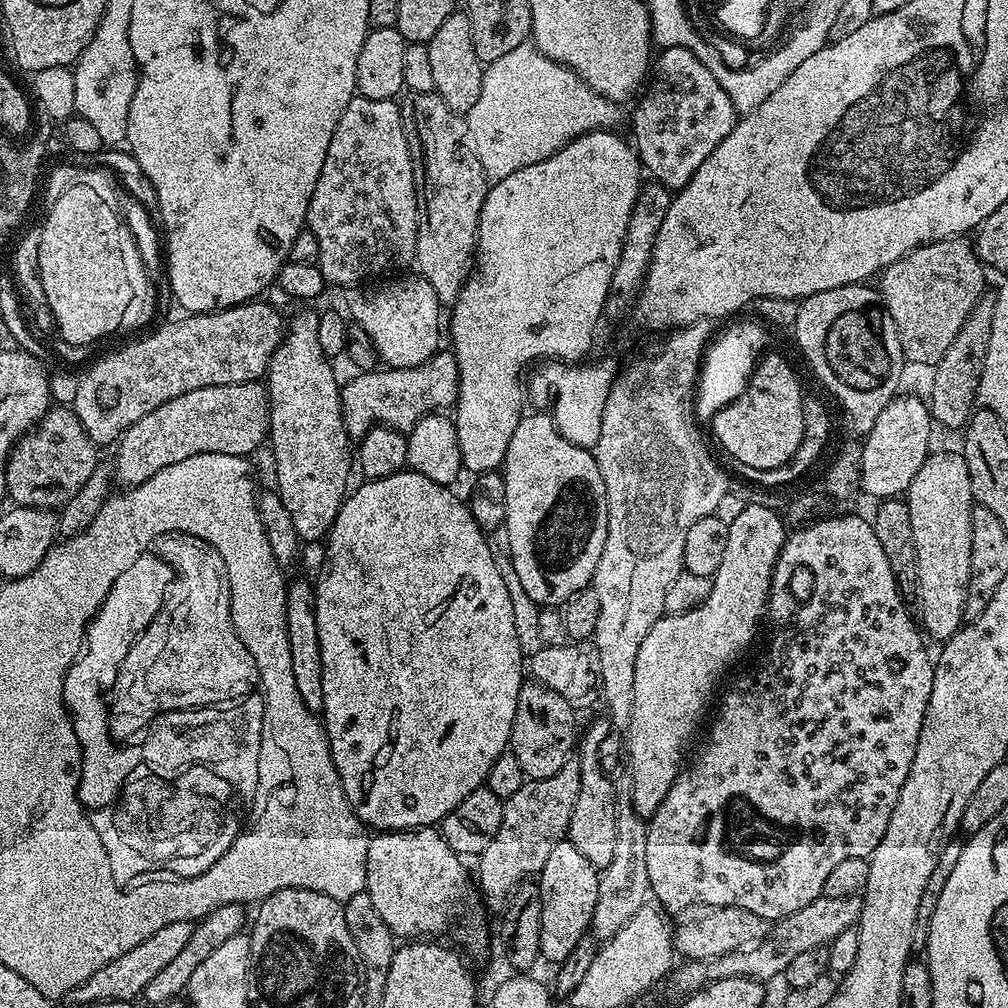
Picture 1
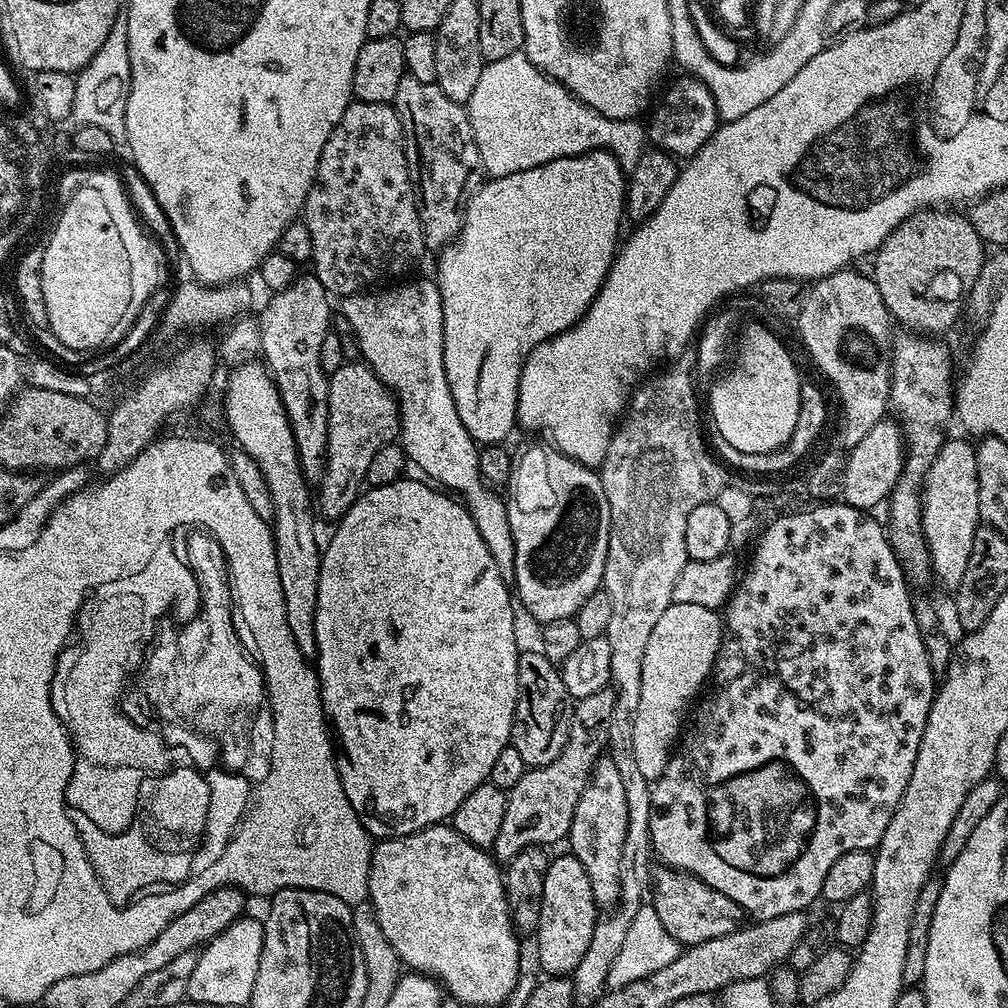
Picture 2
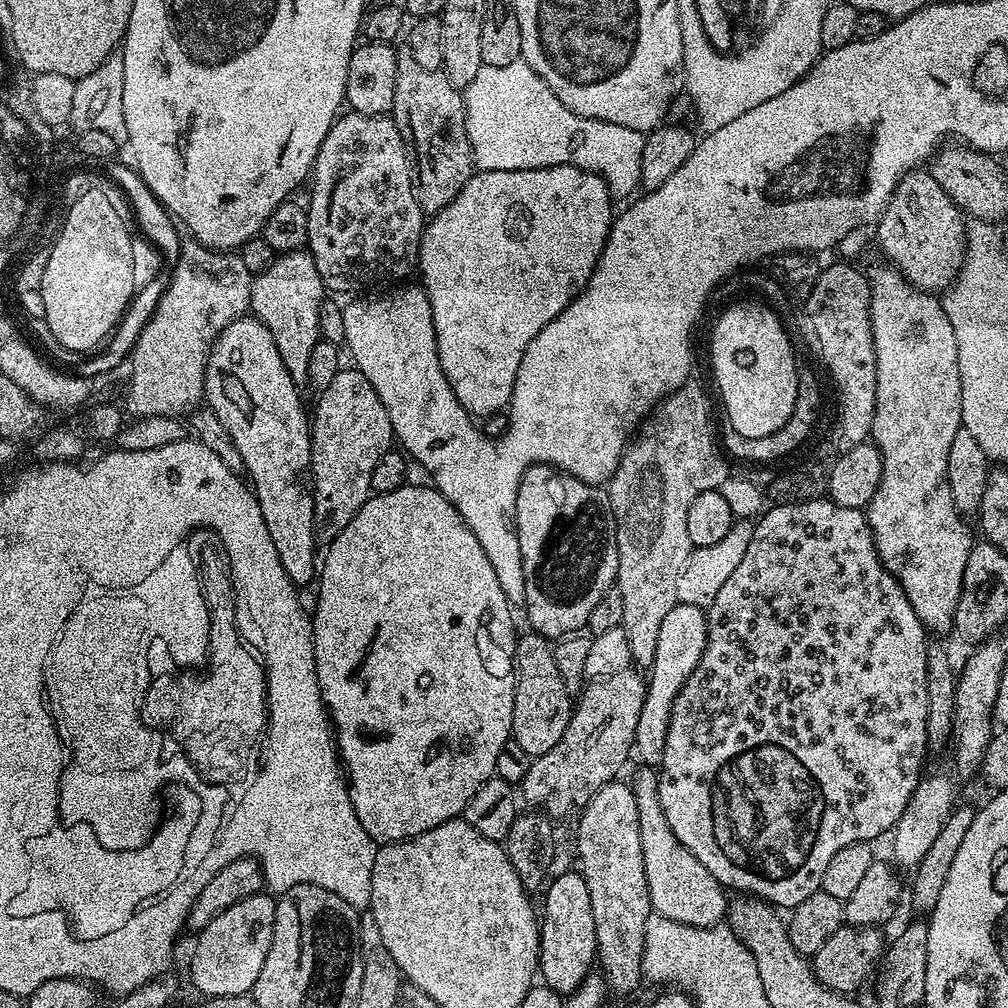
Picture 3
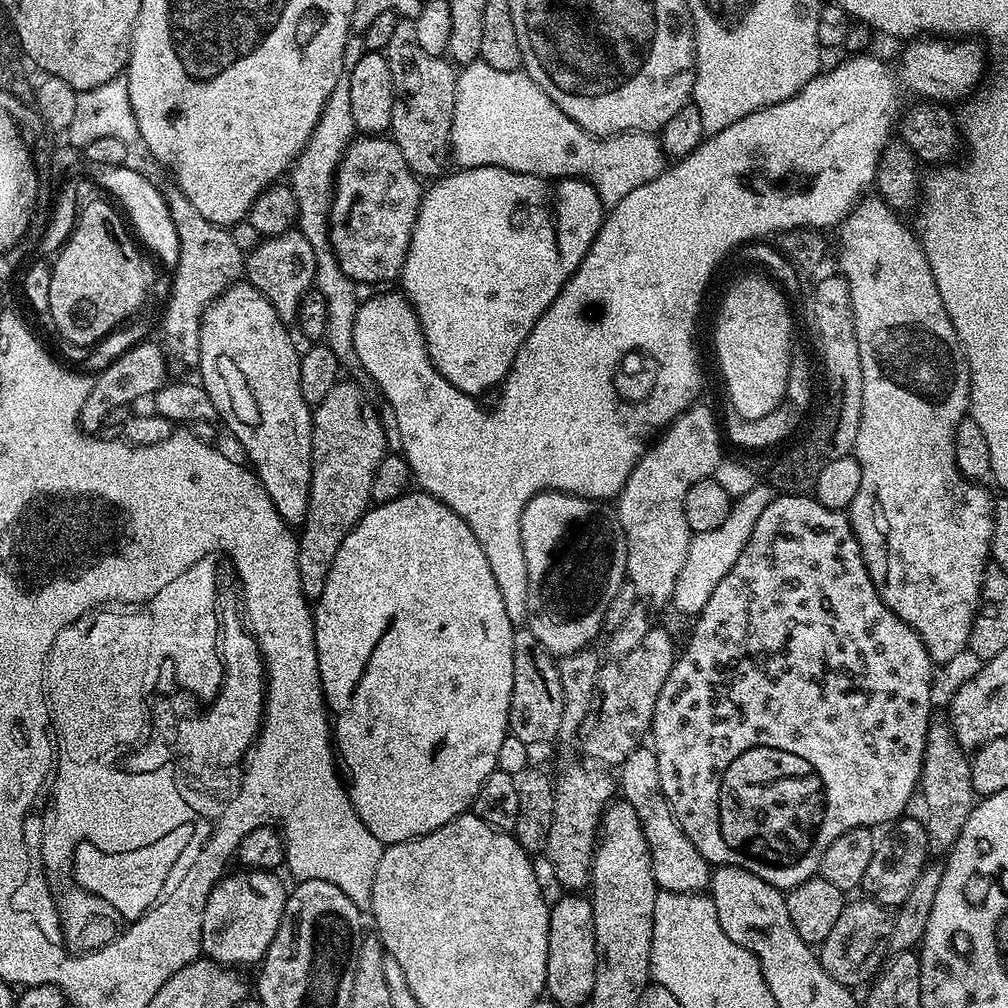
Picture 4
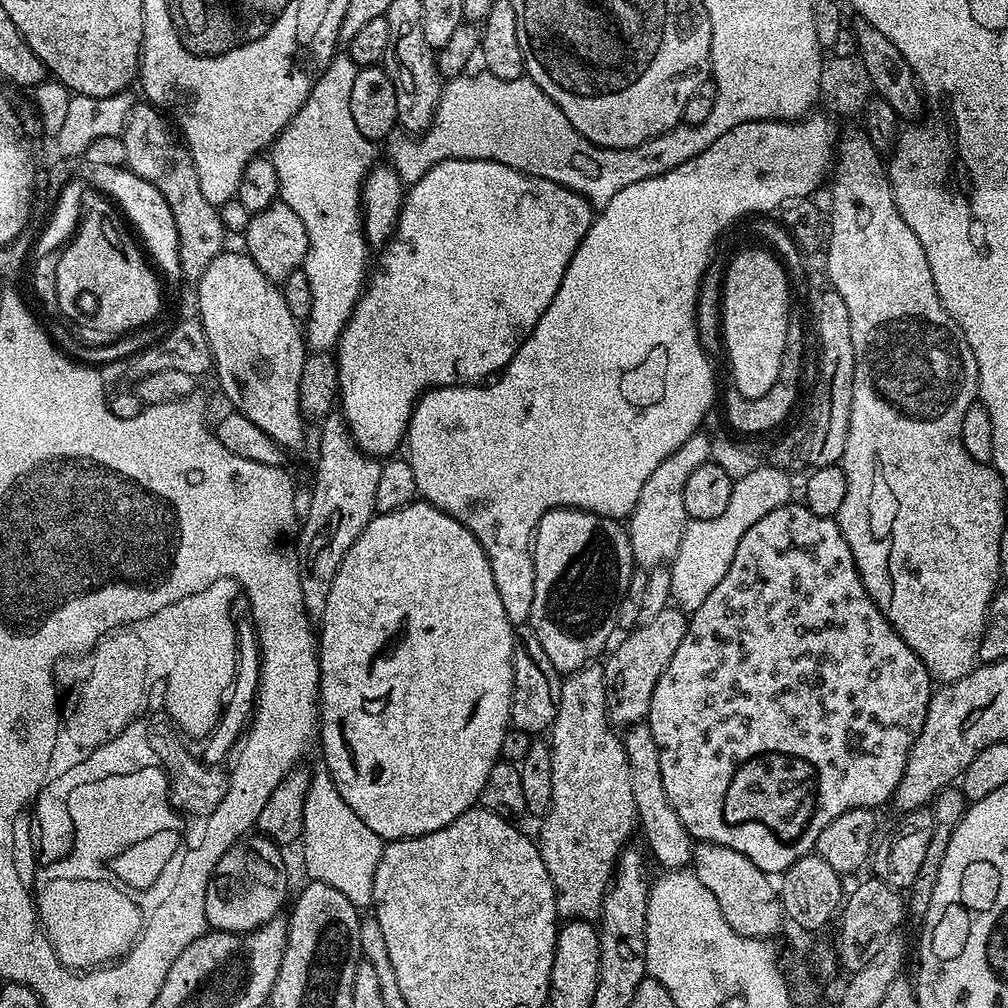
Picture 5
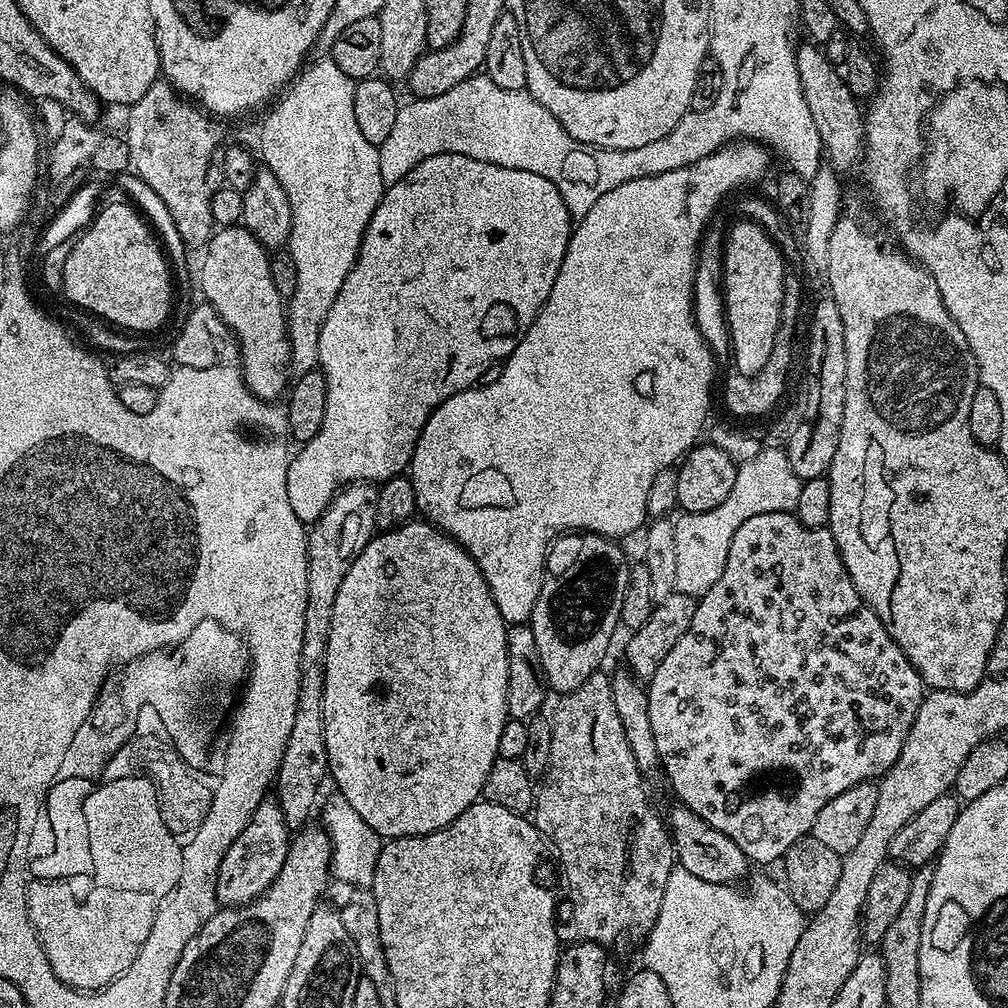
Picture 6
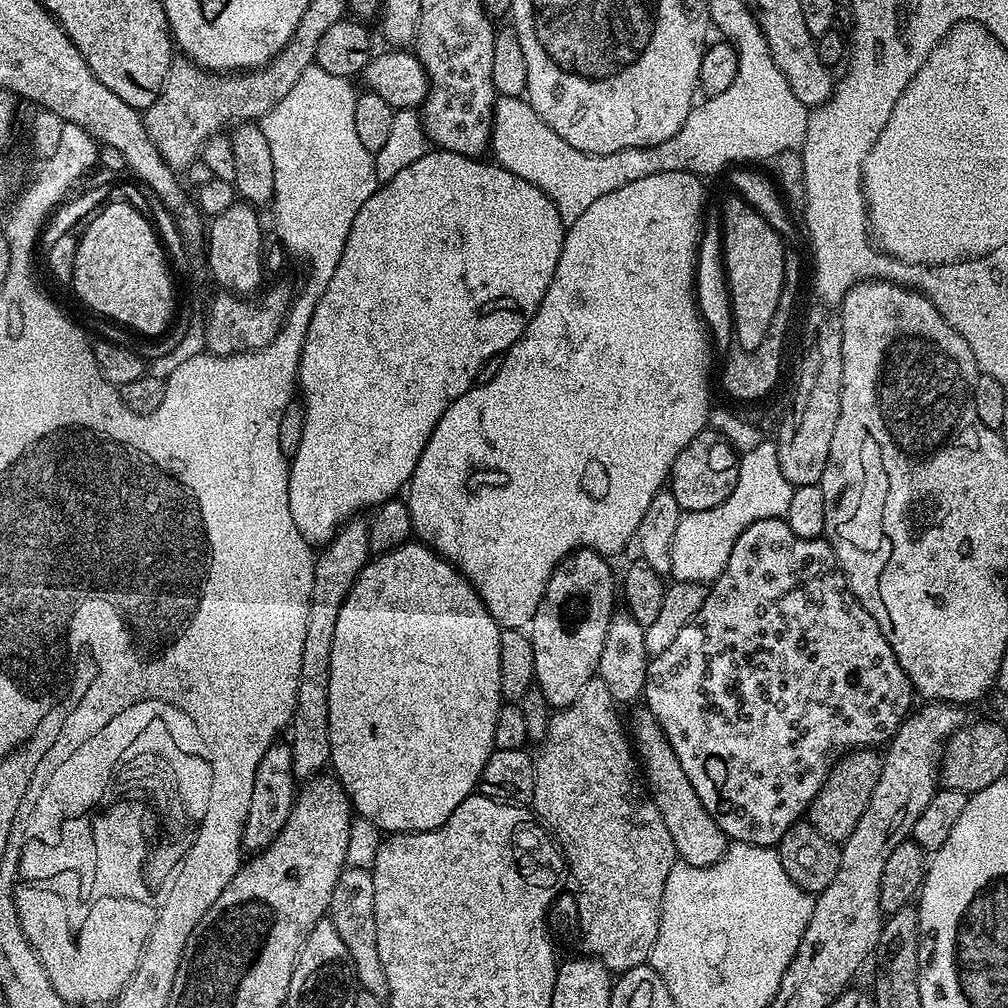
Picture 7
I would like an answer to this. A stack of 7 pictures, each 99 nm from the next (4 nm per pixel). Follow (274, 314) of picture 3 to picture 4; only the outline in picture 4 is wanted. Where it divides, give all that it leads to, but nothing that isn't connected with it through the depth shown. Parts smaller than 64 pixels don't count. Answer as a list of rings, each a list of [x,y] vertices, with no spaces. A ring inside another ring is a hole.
[[[299,230],[265,236],[257,248],[247,253],[243,275],[247,283],[253,284],[270,302],[270,306],[274,306],[281,320],[295,321],[299,304],[316,279],[316,249],[310,246],[310,242]]]

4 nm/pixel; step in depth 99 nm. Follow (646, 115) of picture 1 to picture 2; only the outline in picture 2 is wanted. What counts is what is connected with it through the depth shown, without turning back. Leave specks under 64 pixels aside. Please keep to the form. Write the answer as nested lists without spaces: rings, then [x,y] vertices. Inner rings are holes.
[[[687,74],[680,77],[669,86],[656,109],[651,109],[652,117],[646,123],[646,136],[652,140],[657,149],[669,152],[677,158],[691,158],[698,150],[702,150],[704,143],[716,133],[721,123],[720,115],[716,109],[714,98],[710,90],[697,78]]]

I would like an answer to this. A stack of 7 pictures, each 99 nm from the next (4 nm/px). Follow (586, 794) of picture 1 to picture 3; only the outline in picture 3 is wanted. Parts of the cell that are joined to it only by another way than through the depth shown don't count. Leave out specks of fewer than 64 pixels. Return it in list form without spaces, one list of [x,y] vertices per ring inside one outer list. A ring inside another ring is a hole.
[[[612,780],[593,794],[576,824],[578,871],[590,894],[594,914],[596,959],[609,993],[628,996],[642,984],[642,954],[646,922],[654,915],[642,862],[642,834],[638,832],[638,806],[627,783]]]

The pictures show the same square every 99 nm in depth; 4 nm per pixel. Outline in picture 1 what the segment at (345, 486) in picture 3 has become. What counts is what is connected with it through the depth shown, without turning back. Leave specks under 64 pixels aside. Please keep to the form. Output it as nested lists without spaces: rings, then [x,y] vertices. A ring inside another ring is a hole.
[[[438,350],[425,364],[413,368],[380,366],[375,371],[360,372],[354,376],[340,389],[342,418],[352,442],[363,440],[377,422],[382,422],[385,428],[407,434],[423,416],[451,409],[460,389],[458,362],[448,350]]]

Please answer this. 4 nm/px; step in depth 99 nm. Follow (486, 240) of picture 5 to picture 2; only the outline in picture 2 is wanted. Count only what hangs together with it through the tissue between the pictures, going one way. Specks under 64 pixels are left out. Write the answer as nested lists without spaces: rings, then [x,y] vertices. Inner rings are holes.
[[[597,150],[588,152],[585,156],[563,156],[546,162],[543,166],[534,166],[530,170],[489,179],[487,182],[481,183],[480,187],[467,197],[464,223],[460,226],[458,242],[450,243],[439,249],[440,261],[436,264],[434,279],[440,287],[440,297],[442,298],[446,378],[452,391],[454,406],[458,410],[458,418],[462,418],[462,426],[466,426],[470,438],[476,441],[477,445],[504,444],[507,441],[506,438],[511,434],[512,427],[515,429],[518,424],[516,418],[518,382],[526,358],[542,342],[562,334],[567,328],[574,327],[587,314],[594,298],[600,293],[602,282],[608,271],[612,269],[612,260],[616,257],[618,241],[621,239],[620,219],[623,221],[626,216],[625,191],[625,169],[621,168],[620,163],[608,152]]]

